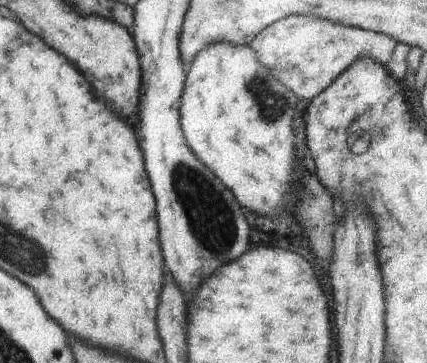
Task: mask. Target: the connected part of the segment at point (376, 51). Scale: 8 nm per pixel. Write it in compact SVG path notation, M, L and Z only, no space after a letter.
M289 16L259 32L249 48L255 52L259 64L267 68L283 88L295 94L297 100L313 100L355 60L373 58L379 64L387 64L397 42L385 34L367 32L361 28L347 28L319 18Z

